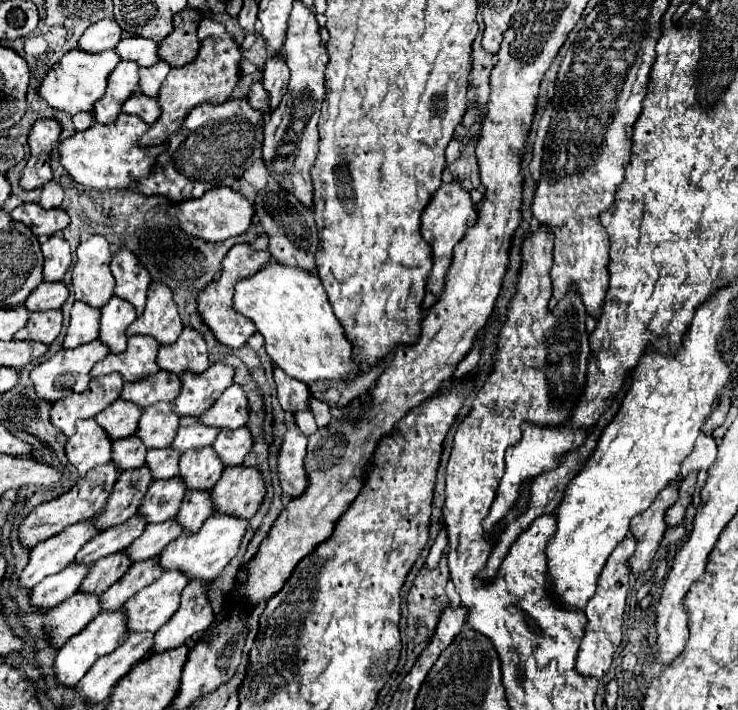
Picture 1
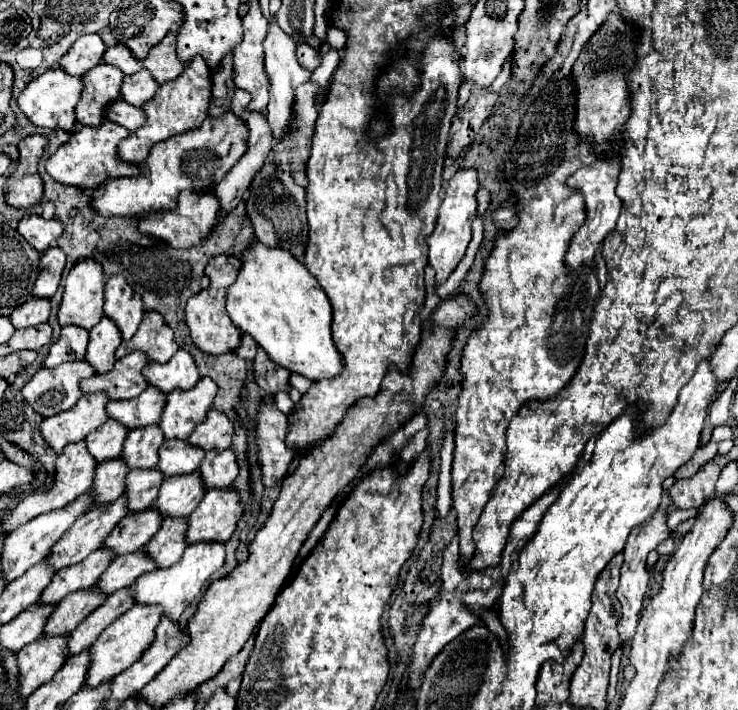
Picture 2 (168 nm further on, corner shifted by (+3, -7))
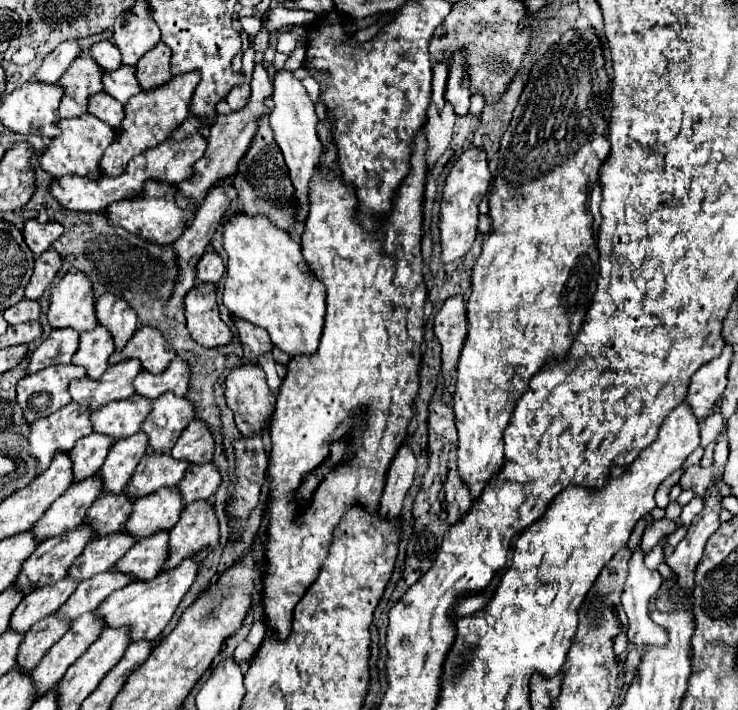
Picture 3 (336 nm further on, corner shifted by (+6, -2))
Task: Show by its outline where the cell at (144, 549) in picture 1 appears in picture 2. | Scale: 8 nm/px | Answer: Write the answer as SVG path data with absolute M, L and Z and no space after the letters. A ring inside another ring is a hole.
M143 550L115 556L113 562L109 564L109 568L101 574L97 588L101 592L113 594L115 590L119 590L123 586L133 584L133 580L137 580L137 576L141 576L141 572L149 572L153 568L157 568L157 564L153 564L153 558Z

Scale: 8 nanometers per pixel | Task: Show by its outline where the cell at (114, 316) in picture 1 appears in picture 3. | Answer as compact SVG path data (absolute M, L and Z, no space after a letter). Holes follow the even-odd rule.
M98 325L94 331L80 335L80 345L72 357L72 363L84 367L88 379L98 379L108 369L108 357L112 351L114 341L110 339L110 333Z

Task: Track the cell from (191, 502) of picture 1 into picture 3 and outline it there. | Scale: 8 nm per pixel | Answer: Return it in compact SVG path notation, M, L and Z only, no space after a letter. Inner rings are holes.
M156 535L156 539L142 539L142 543L134 543L134 547L118 559L112 571L130 575L136 581L152 581L160 573L166 557L168 535Z

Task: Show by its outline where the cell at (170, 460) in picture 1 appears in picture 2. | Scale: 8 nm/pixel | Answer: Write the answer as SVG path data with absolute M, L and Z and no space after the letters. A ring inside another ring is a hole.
M135 468L127 476L127 496L129 496L129 512L139 512L151 506L157 500L163 472L157 468Z

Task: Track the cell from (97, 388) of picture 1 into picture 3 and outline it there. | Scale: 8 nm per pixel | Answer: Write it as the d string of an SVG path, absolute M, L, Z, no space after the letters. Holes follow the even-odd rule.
M68 403L62 411L34 421L28 435L28 453L36 461L36 473L40 475L46 471L56 453L68 453L78 439L90 433L90 413L82 415L74 403Z

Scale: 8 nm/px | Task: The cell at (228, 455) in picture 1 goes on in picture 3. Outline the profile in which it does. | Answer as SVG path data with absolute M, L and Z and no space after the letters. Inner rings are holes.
M206 463L206 467L188 467L184 479L178 483L182 505L210 499L218 491L218 485L220 475L212 463Z

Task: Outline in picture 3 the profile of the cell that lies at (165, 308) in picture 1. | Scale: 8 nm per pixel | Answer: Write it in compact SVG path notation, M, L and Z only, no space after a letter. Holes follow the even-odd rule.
M140 327L134 333L134 339L130 339L130 343L126 345L126 351L114 351L108 359L110 365L116 365L120 361L128 361L128 359L138 359L142 363L142 369L158 375L162 373L170 361L176 357L172 345L162 337L162 333L158 329L152 327Z

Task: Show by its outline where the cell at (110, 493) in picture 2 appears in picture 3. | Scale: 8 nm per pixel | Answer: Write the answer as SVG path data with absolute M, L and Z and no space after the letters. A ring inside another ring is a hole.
M98 475L84 479L78 485L72 485L66 495L60 495L54 505L46 511L46 515L34 523L34 539L42 543L42 539L64 535L66 531L78 527L88 511L88 507L102 493L102 483Z

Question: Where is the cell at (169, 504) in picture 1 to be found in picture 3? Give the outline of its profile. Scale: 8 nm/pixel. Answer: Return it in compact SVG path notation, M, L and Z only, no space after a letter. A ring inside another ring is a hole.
M118 531L114 535L102 537L102 539L94 539L86 545L86 551L82 551L82 555L72 563L68 575L82 583L86 579L90 579L96 573L104 573L110 571L114 567L114 563L132 547L134 543L130 543L130 539L126 539L126 535L118 535Z

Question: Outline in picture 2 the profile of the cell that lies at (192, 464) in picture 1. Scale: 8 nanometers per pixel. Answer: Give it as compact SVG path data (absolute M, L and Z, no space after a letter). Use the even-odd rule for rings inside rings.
M193 472L189 476L165 478L155 508L159 508L165 516L189 516L193 508L197 508L205 492L207 490L201 484L199 472Z

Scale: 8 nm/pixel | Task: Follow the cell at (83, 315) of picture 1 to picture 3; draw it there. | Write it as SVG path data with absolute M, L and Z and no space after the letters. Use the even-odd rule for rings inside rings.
M70 329L52 331L46 341L42 341L30 355L28 373L38 373L50 365L68 365L78 347L78 333Z

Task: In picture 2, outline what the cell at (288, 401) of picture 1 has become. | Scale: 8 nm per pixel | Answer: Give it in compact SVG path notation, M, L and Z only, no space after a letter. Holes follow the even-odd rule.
M261 348L253 360L253 370L257 384L265 394L275 396L279 390L289 392L291 372L285 372L285 368L277 368L277 364L269 364L269 358L265 356L265 352L261 352Z

